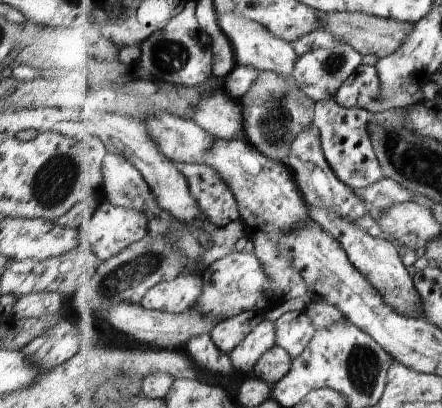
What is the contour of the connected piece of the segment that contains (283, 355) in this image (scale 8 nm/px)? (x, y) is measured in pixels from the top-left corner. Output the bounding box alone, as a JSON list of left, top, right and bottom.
[252,345,292,387]

